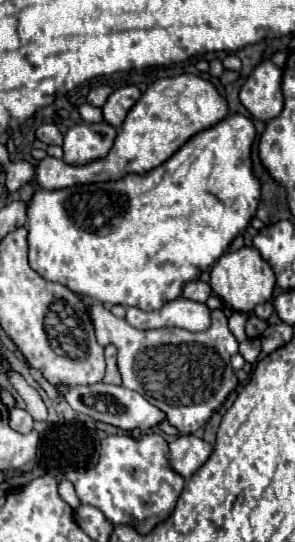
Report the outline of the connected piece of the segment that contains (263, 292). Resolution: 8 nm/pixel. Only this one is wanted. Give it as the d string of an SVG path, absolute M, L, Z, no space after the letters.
M243 247L235 253L223 255L211 269L211 289L215 295L219 295L227 307L241 313L251 313L255 305L267 303L273 299L275 289L275 273L273 269L261 259L259 251L253 247Z

